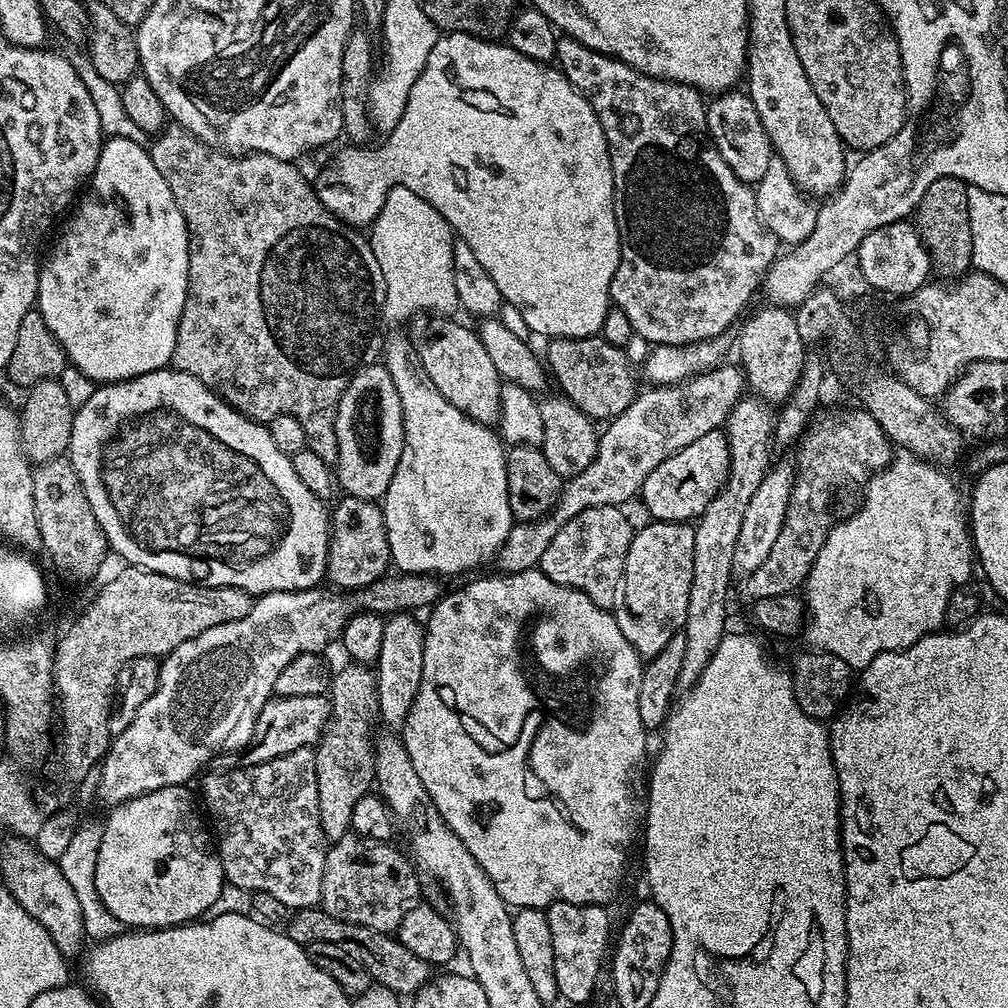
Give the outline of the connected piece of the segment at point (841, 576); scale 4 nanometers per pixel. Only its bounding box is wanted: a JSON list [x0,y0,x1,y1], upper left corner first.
[802,451,974,670]

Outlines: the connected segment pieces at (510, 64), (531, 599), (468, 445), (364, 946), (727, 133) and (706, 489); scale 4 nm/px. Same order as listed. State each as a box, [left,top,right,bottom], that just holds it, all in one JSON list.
[[317,34,618,338],[402,568,649,910],[382,331,512,578],[286,906,430,998],[707,90,774,186],[642,430,730,521]]

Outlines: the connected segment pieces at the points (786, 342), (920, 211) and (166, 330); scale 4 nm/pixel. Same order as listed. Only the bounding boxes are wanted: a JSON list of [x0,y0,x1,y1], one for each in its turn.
[[738,307,806,406],[914,178,974,278],[36,137,188,382]]

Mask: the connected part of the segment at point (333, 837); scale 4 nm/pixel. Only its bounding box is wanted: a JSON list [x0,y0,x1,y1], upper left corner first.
[315,662,379,842]

